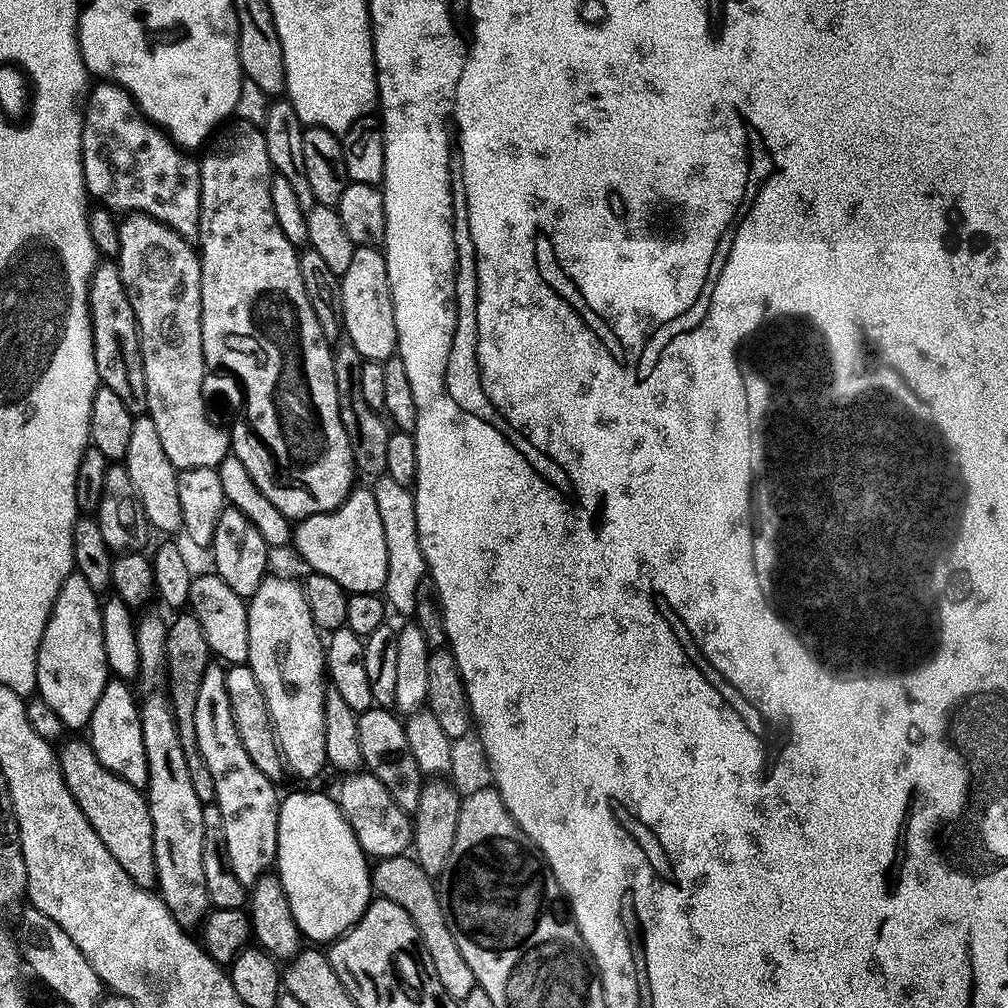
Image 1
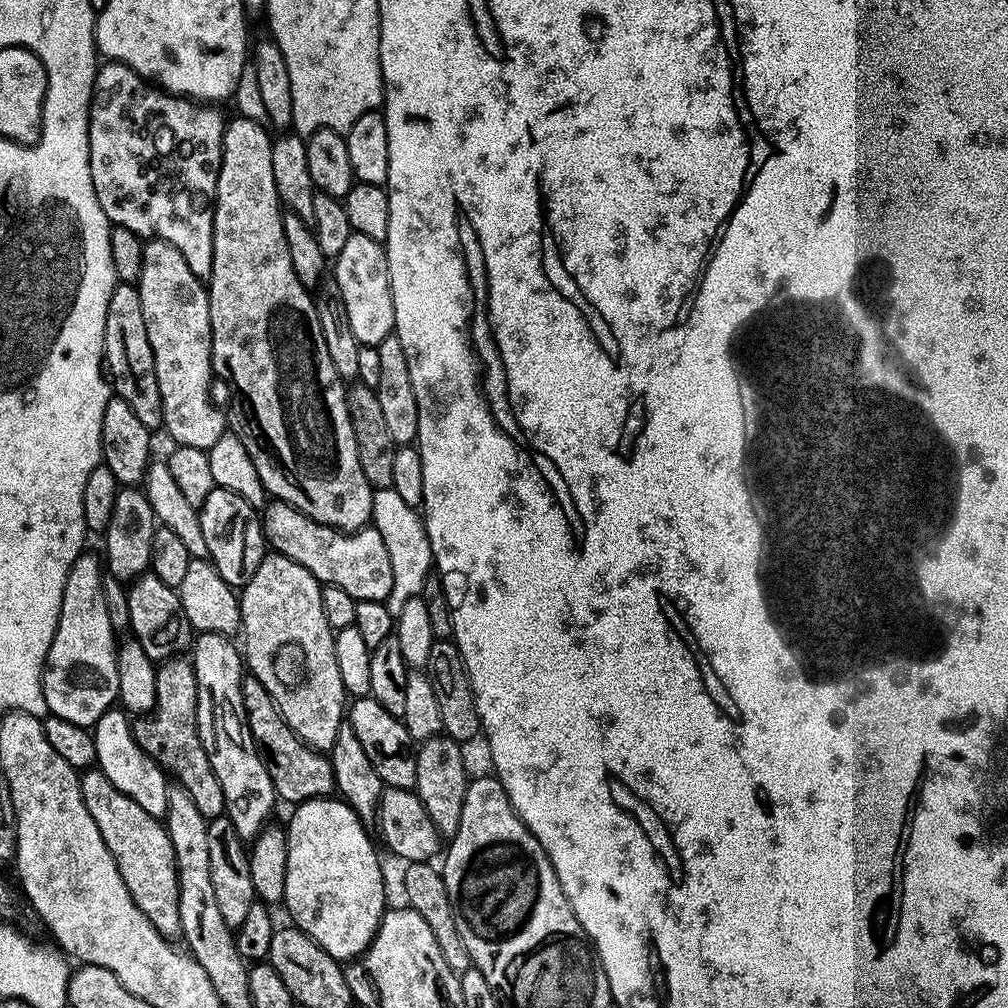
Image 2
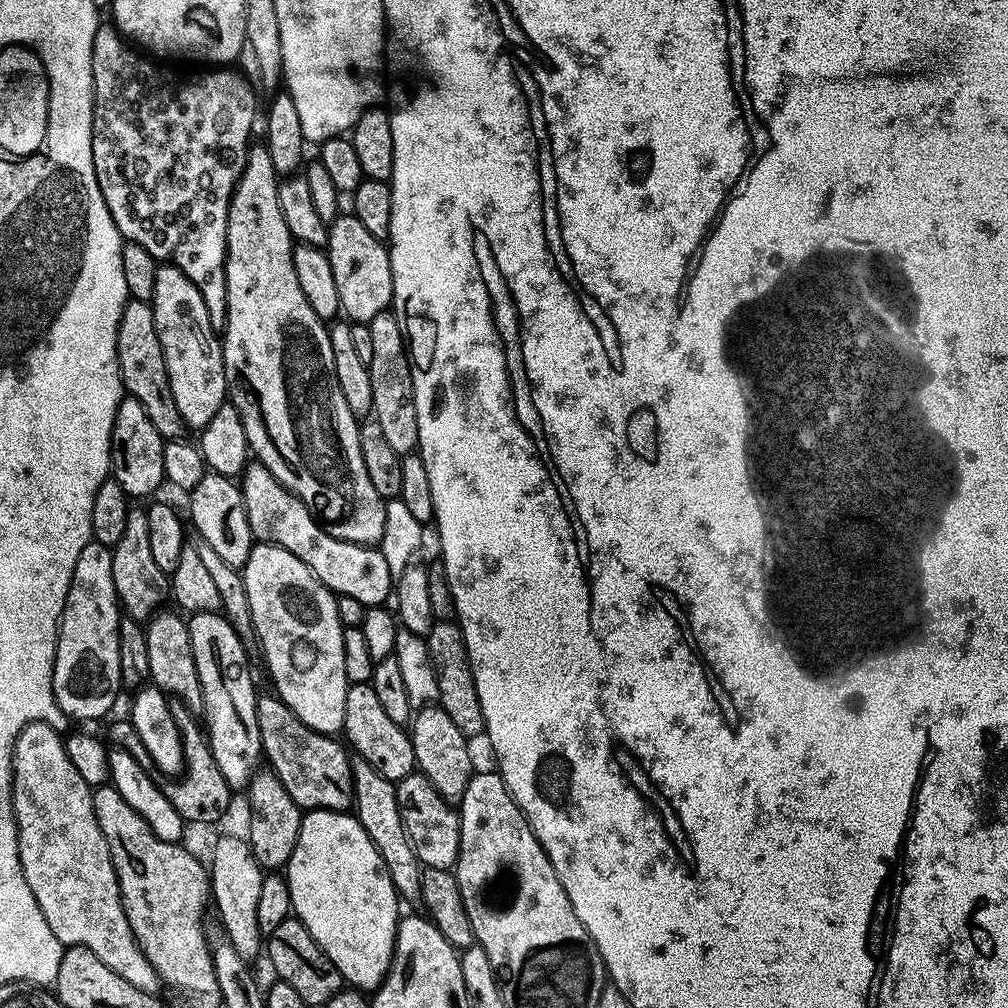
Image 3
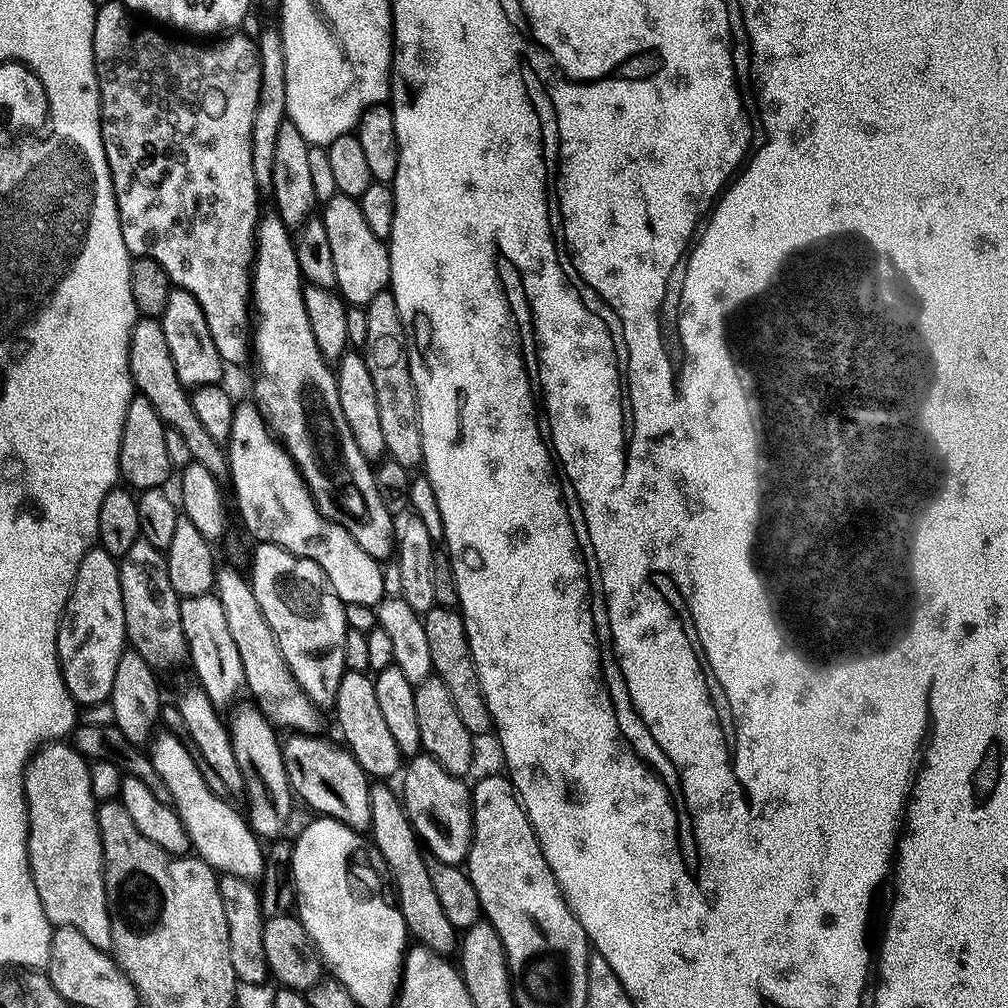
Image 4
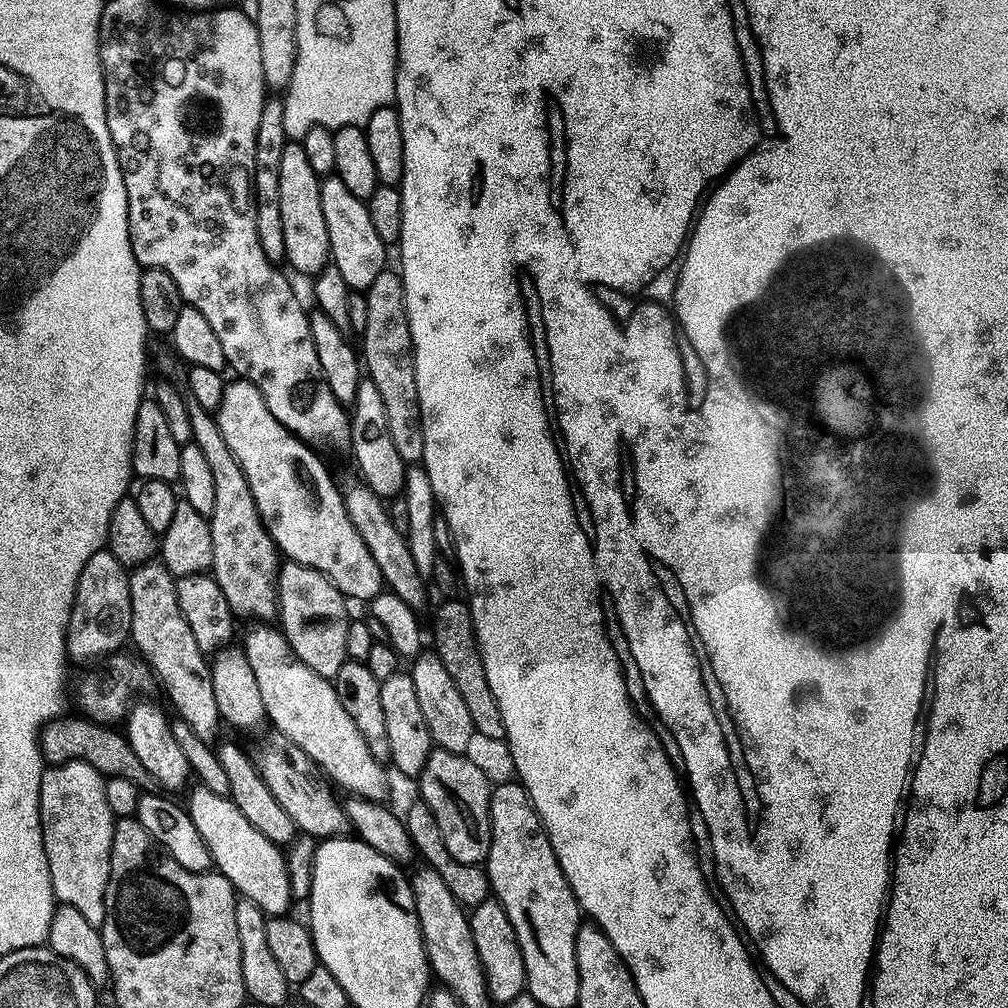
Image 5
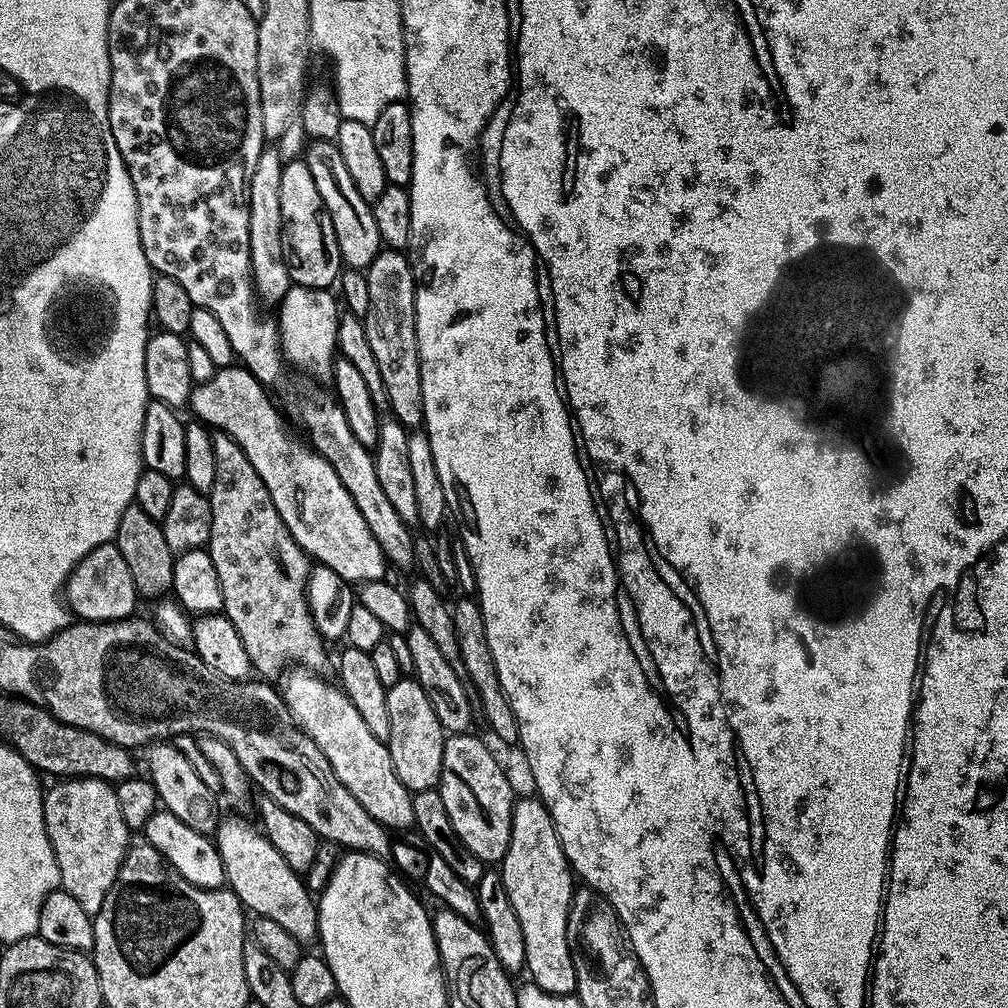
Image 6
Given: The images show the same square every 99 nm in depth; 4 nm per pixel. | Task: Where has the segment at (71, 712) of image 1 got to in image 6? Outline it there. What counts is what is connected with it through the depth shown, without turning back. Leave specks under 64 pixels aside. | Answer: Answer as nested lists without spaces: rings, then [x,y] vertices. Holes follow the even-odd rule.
[[[115,543],[103,544],[82,562],[78,562],[75,570],[68,575],[66,585],[66,603],[73,617],[84,622],[105,624],[111,620],[126,620],[133,615],[138,593],[134,586],[134,578],[130,578],[130,570],[116,548]]]

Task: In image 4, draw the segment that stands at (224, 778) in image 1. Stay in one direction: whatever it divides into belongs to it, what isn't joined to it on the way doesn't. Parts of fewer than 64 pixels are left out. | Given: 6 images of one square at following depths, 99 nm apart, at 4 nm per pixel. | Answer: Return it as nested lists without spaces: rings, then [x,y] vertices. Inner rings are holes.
[[[212,592],[186,596],[181,599],[182,630],[188,643],[188,660],[196,671],[199,687],[217,708],[227,709],[227,704],[235,705],[245,691],[242,657],[238,655],[238,646],[230,634],[230,625],[226,623],[226,613],[222,611],[222,602]]]

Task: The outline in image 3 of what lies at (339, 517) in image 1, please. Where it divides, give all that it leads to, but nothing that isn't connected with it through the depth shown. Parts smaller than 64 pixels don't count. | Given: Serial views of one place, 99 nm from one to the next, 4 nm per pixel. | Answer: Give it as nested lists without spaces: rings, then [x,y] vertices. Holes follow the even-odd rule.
[[[252,462],[245,467],[242,491],[253,537],[261,544],[277,544],[290,550],[294,558],[302,558],[302,562],[306,562],[313,574],[337,597],[349,596],[365,606],[380,606],[387,596],[393,595],[394,579],[379,547],[351,544],[331,536],[312,511],[286,490],[266,466]]]

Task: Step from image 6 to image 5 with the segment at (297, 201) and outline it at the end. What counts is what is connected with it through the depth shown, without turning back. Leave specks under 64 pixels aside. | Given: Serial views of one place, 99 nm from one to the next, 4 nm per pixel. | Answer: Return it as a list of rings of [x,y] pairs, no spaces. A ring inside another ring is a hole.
[[[290,142],[282,150],[282,163],[278,170],[278,199],[282,214],[285,239],[284,260],[296,272],[315,277],[330,263],[330,234],[326,234],[326,217],[322,214],[321,177],[306,158],[300,142]]]

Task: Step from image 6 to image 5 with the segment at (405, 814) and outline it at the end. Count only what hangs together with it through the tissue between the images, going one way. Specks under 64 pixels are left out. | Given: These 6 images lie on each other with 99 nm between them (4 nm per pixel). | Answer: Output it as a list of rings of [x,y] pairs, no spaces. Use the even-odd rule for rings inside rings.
[[[264,622],[252,627],[256,628],[245,634],[242,647],[262,693],[267,723],[272,723],[275,731],[301,748],[337,789],[345,788],[352,792],[348,794],[361,800],[383,801],[388,792],[385,765],[370,754],[366,740],[358,734],[358,726],[354,726],[350,714],[346,714],[346,706],[338,698],[335,683],[299,660],[279,627]]]

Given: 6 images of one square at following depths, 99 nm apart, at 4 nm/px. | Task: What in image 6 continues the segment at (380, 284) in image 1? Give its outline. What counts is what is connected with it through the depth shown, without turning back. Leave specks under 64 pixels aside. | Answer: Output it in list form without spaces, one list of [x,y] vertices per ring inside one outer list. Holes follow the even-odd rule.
[[[312,140],[306,148],[306,159],[310,174],[314,174],[314,182],[318,185],[318,194],[322,194],[330,214],[330,222],[334,222],[334,238],[338,238],[341,261],[349,268],[368,269],[370,262],[374,262],[376,255],[382,251],[370,201],[358,194],[358,186],[354,186],[346,170],[346,162],[342,162],[342,154],[333,141]]]

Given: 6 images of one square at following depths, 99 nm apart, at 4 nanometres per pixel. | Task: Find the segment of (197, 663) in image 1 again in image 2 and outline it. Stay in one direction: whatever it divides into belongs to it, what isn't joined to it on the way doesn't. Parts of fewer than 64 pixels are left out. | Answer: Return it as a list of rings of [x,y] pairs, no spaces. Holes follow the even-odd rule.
[[[172,657],[156,669],[154,714],[144,714],[133,721],[133,736],[138,746],[167,771],[171,770],[181,787],[194,799],[205,819],[218,817],[224,809],[224,796],[214,777],[209,756],[197,734],[197,678],[192,663],[185,657]]]

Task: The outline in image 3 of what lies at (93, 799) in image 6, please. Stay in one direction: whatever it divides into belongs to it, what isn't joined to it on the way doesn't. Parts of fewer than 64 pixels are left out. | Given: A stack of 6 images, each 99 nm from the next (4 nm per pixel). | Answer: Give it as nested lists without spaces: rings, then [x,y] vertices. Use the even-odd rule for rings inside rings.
[[[34,722],[20,731],[12,748],[12,813],[16,816],[18,854],[24,877],[42,910],[42,918],[46,918],[46,926],[50,926],[60,944],[70,948],[82,946],[98,954],[100,961],[110,966],[114,974],[126,978],[130,986],[156,994],[162,988],[160,977],[136,944],[124,914],[110,846],[106,846],[98,818],[94,818],[92,793],[93,789],[82,782],[74,762],[70,762],[65,737],[57,729],[49,724]]]

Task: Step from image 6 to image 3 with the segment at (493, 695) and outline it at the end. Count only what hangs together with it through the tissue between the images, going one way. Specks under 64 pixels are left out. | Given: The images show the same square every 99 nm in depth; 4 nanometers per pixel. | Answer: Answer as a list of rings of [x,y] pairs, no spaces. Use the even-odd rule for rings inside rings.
[[[436,620],[426,637],[430,662],[434,666],[434,678],[438,682],[438,694],[440,695],[438,707],[446,710],[467,737],[482,735],[486,732],[484,727],[484,715],[482,714],[482,702],[478,702],[478,690],[474,686],[474,674],[468,661],[468,651],[464,645],[464,635],[459,623],[451,620]]]

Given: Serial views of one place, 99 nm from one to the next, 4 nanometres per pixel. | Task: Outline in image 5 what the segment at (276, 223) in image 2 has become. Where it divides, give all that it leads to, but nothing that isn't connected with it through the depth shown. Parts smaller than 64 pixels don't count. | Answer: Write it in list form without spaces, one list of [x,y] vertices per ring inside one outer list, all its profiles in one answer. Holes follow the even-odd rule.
[[[357,482],[352,489],[344,492],[344,505],[350,514],[350,520],[362,534],[374,562],[378,562],[378,570],[387,591],[402,598],[406,606],[417,610],[423,609],[423,604],[428,600],[428,592],[424,589],[425,577],[421,576],[418,568],[414,566],[414,556],[410,554],[407,535],[399,532],[394,526],[385,501],[372,493],[367,484]]]

